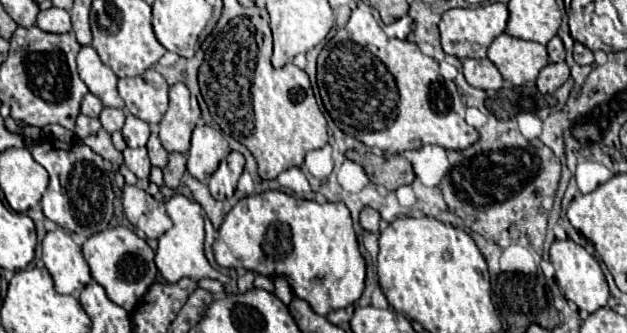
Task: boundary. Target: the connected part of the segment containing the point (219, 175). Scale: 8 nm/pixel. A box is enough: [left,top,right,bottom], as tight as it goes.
[208,152,244,200]

